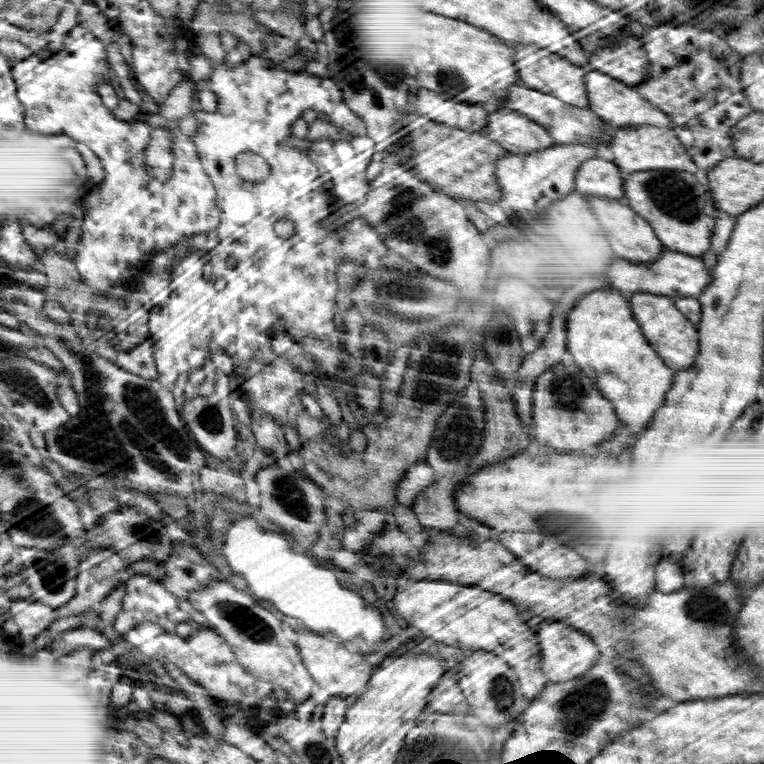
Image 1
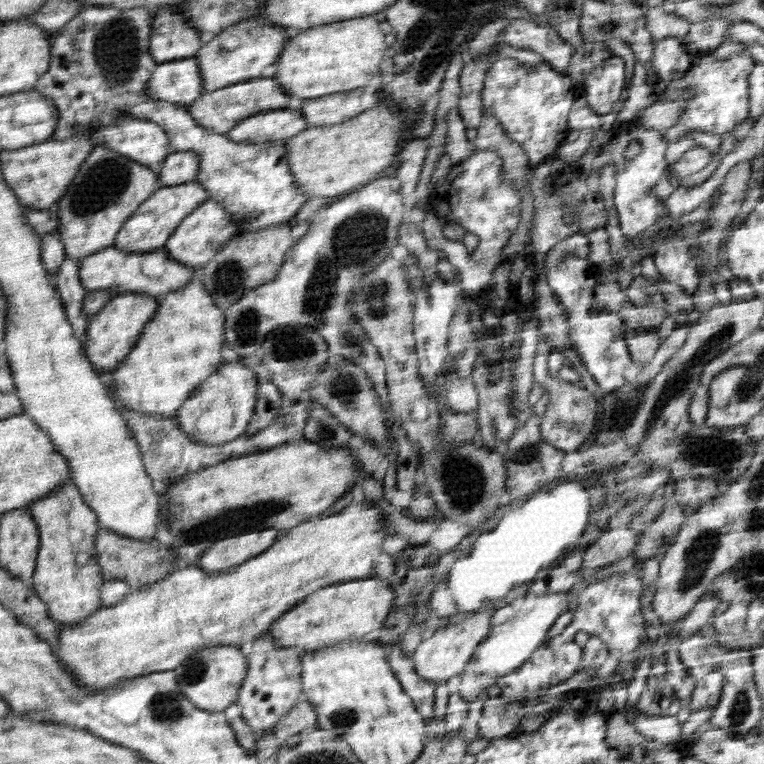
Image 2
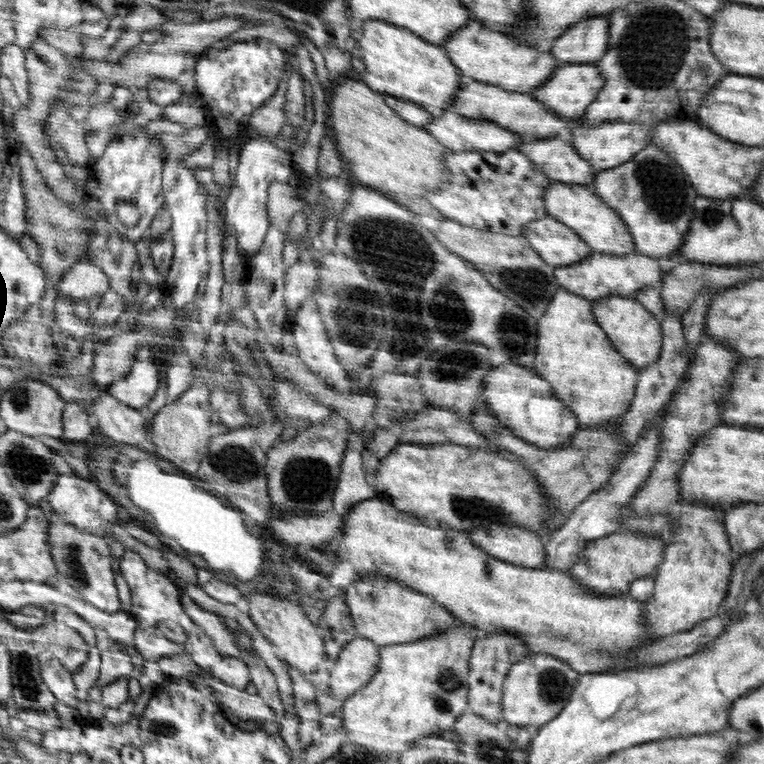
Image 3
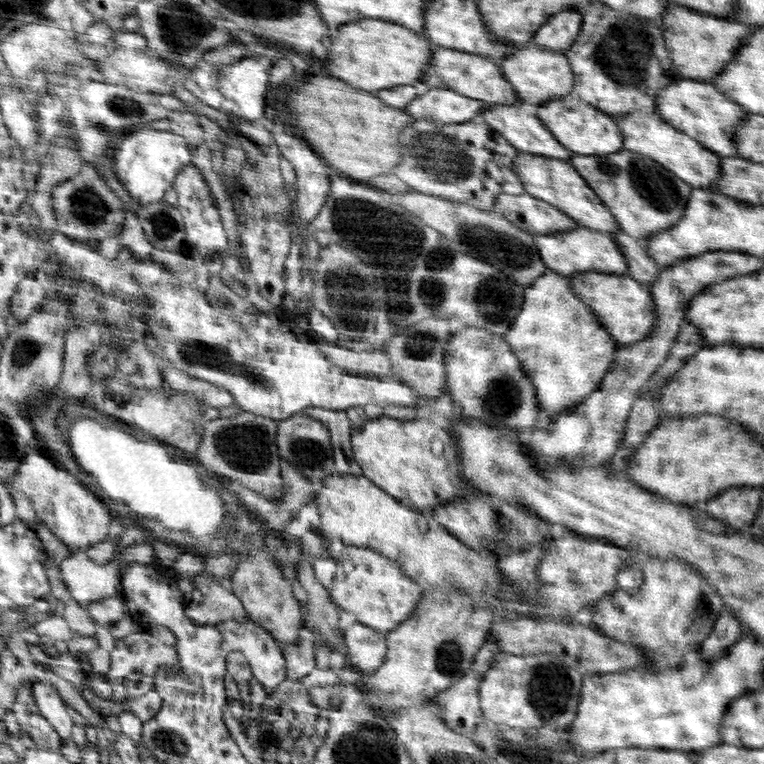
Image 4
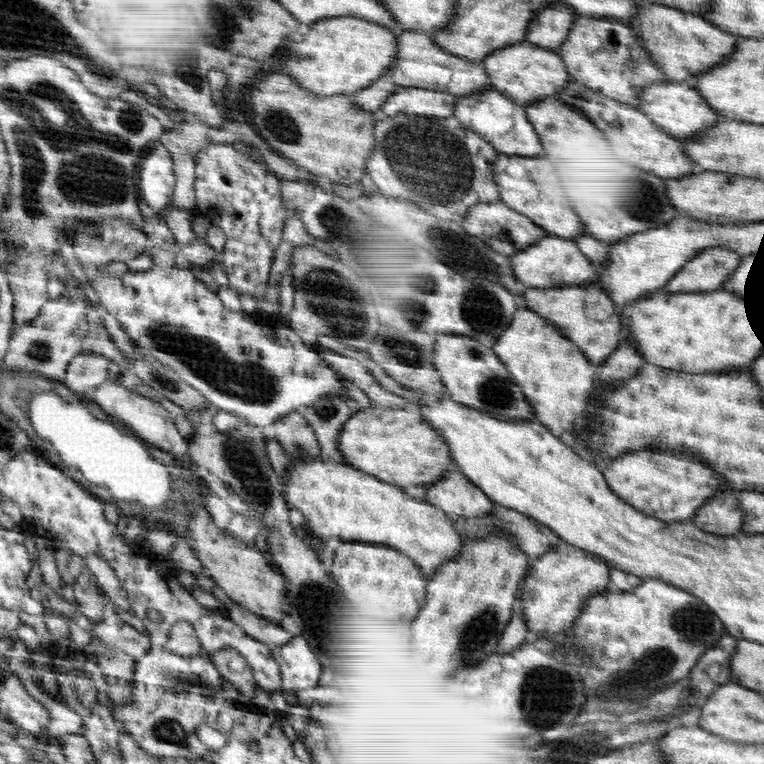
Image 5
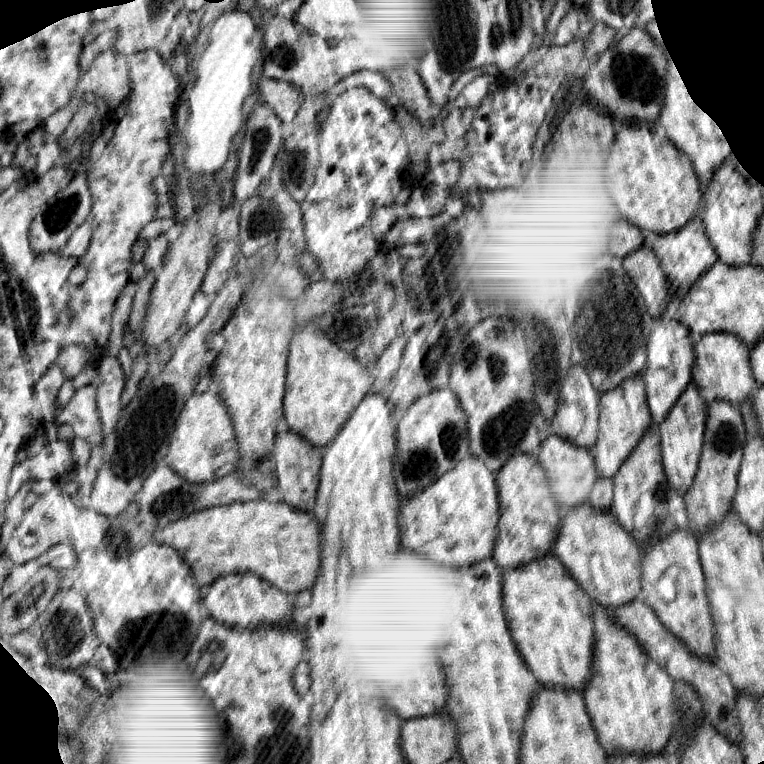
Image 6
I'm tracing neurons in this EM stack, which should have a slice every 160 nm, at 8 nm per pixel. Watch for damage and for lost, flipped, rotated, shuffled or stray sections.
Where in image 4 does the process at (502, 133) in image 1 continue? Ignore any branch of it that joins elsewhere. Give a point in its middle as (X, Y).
(443, 106)

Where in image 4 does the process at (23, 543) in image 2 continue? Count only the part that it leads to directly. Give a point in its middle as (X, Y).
(737, 507)

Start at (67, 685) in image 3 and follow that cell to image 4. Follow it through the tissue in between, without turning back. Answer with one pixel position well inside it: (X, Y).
(50, 705)

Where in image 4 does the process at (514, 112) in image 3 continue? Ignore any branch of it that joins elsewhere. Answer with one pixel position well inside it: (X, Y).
(475, 76)

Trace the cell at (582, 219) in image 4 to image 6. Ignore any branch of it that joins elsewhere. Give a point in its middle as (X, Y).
(625, 417)

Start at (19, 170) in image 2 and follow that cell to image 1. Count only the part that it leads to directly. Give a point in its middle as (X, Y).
(739, 186)

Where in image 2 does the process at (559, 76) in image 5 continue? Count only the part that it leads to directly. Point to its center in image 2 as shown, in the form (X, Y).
(177, 81)

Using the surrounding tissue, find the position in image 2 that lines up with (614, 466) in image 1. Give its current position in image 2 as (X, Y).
(163, 474)

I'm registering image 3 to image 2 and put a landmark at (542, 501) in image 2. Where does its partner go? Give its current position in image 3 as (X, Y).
(222, 511)

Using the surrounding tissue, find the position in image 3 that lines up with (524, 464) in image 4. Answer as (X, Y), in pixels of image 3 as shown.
(547, 474)

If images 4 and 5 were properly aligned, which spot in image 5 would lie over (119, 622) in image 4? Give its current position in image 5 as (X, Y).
(111, 621)

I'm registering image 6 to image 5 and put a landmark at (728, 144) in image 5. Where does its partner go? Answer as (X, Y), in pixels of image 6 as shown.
(748, 590)

